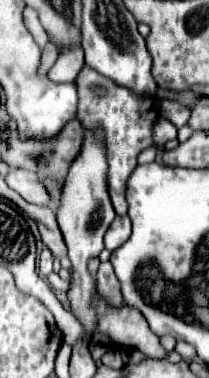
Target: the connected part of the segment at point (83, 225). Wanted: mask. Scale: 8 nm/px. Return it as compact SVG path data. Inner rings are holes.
M84 128L84 142L80 148L80 154L76 160L70 164L68 174L62 184L62 194L60 194L60 204L56 212L58 226L62 230L66 248L68 248L68 258L72 260L72 272L74 272L74 286L68 292L68 300L72 306L74 316L78 322L86 328L88 334L94 332L96 324L96 310L92 308L92 294L94 294L94 280L88 276L86 264L92 256L98 256L104 248L104 234L108 226L112 224L116 212L110 202L108 194L108 162L106 162L106 146L104 146L104 128Z

